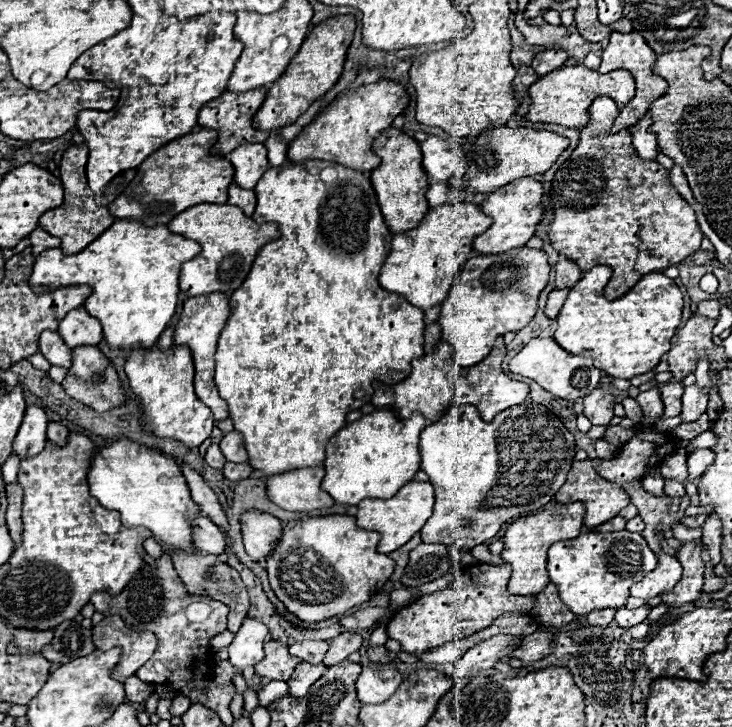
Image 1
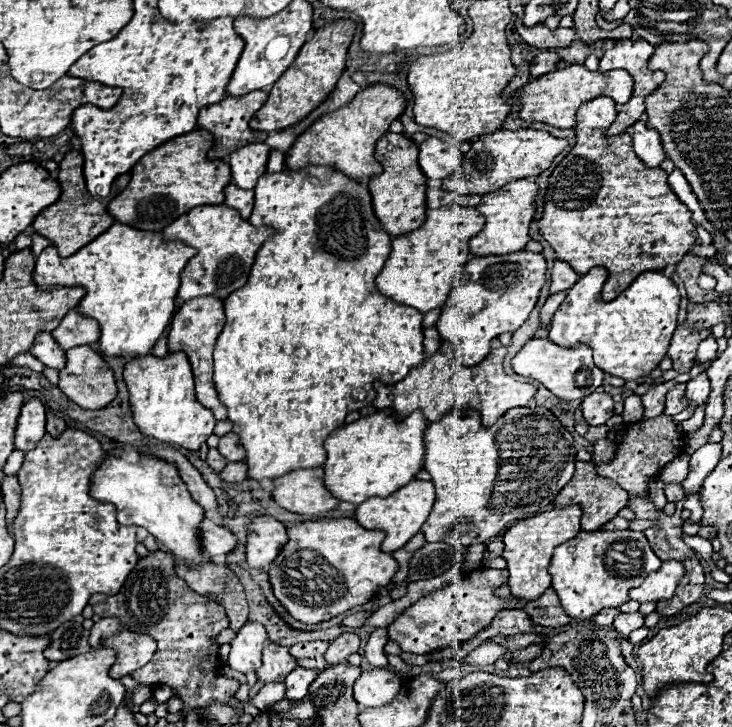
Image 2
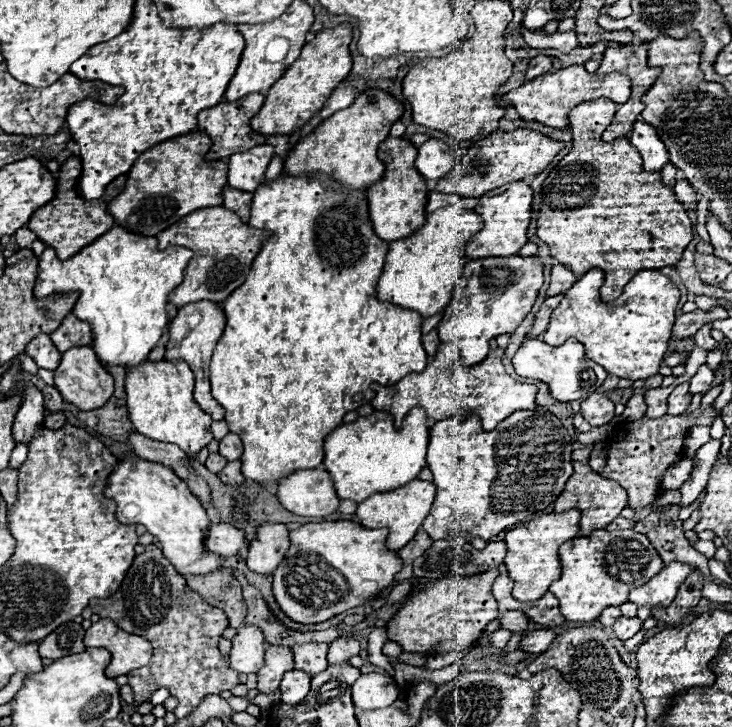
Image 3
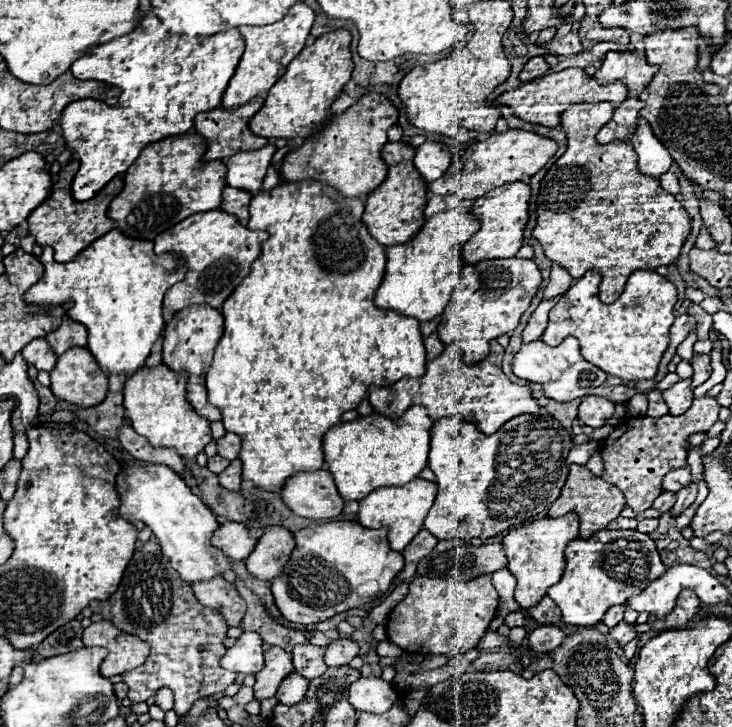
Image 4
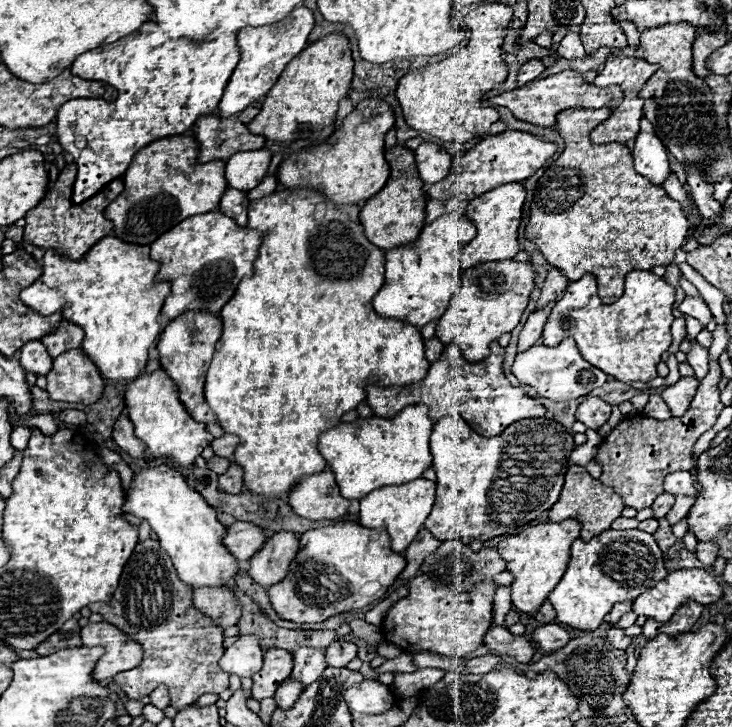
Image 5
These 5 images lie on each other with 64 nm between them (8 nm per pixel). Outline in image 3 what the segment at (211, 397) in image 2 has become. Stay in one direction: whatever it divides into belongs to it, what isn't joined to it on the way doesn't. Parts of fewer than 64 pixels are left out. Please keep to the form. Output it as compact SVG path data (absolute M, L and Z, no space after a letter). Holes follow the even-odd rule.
M192 302L190 306L182 306L178 310L178 314L172 318L170 328L168 328L168 344L166 344L166 360L174 362L174 360L184 360L190 364L194 376L196 376L196 386L194 386L194 400L198 402L198 406L208 412L214 420L224 420L224 410L222 406L218 406L218 402L214 402L212 396L212 388L210 388L210 358L212 358L212 350L216 346L216 342L220 340L222 332L224 332L224 324L226 324L226 316L222 306L214 306L214 302Z

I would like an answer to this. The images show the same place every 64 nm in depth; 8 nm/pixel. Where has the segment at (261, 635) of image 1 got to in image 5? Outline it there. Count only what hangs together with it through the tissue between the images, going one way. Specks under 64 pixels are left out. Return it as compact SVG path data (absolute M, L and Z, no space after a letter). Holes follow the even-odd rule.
M240 636L236 644L226 648L220 658L220 668L230 674L238 674L240 678L254 676L262 668L262 648L258 646L258 638Z

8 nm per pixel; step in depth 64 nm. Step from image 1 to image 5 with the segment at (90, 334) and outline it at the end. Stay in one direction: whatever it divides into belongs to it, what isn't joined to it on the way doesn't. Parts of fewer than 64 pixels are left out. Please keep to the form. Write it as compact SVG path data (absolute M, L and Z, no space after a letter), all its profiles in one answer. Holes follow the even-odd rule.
M62 322L58 326L58 330L54 330L54 334L48 334L46 338L42 338L42 344L48 348L50 356L56 358L72 348L80 348L84 340L84 330L78 328L72 322Z

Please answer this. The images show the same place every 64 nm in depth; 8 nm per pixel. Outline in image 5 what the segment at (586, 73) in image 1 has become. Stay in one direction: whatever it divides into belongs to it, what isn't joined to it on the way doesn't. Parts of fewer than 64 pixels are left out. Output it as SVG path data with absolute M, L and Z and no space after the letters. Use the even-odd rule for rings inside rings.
M564 70L564 72L552 74L542 80L532 80L522 88L514 88L510 92L494 96L488 102L492 106L496 104L496 106L504 106L504 108L512 110L512 114L522 122L552 128L556 124L556 114L560 114L562 110L568 110L568 108L604 108L604 106L608 106L614 110L622 102L622 88L620 86L598 88L598 86L586 82L580 72Z

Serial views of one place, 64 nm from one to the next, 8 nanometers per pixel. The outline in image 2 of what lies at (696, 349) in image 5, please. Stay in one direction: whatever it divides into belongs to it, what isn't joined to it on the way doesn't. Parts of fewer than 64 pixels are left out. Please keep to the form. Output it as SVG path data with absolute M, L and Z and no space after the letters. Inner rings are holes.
M706 372L698 374L694 380L690 380L686 384L686 400L688 400L688 406L694 404L698 408L698 406L706 404L708 394L710 394L710 382L708 382Z

